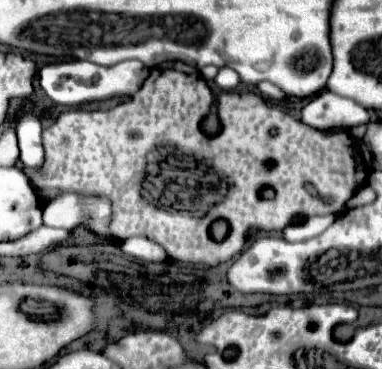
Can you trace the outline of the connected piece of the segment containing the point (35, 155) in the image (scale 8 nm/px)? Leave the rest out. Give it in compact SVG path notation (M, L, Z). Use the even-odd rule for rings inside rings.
M26 114L20 118L16 128L18 134L18 148L20 148L20 162L26 168L40 170L44 162L44 149L42 146L42 125L38 118Z

